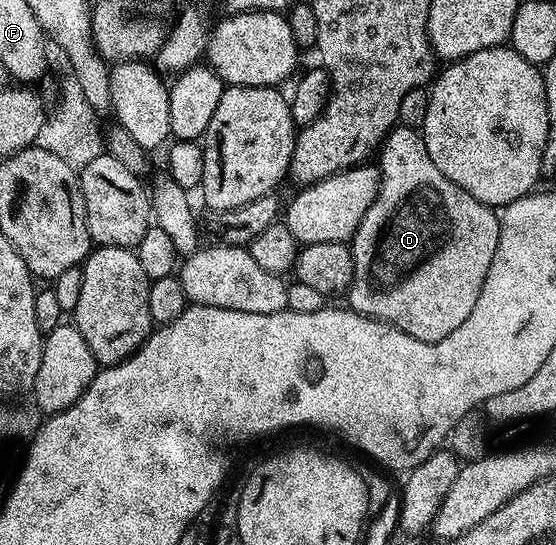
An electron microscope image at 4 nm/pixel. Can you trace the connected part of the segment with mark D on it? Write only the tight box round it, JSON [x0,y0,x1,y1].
[346,128,500,344]

